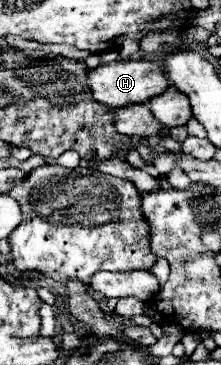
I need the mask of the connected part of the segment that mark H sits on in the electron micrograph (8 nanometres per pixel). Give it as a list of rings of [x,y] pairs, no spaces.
[[[116,60],[110,64],[100,64],[88,72],[88,88],[94,98],[110,108],[120,108],[126,104],[140,104],[168,88],[168,78],[156,62],[150,60]]]

